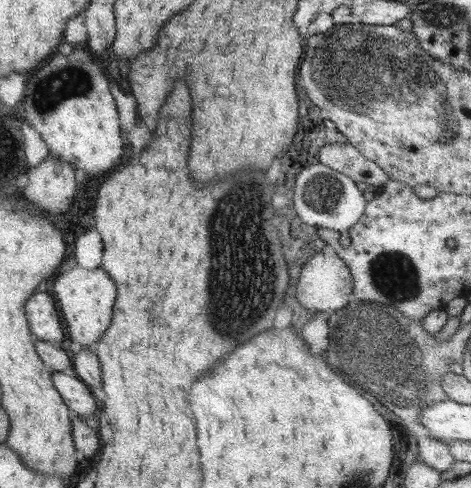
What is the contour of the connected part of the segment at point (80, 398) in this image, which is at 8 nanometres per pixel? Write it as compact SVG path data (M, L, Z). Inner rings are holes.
M56 371L52 373L52 382L74 416L83 420L91 415L95 416L97 400L94 390L87 384L71 374L65 375Z

